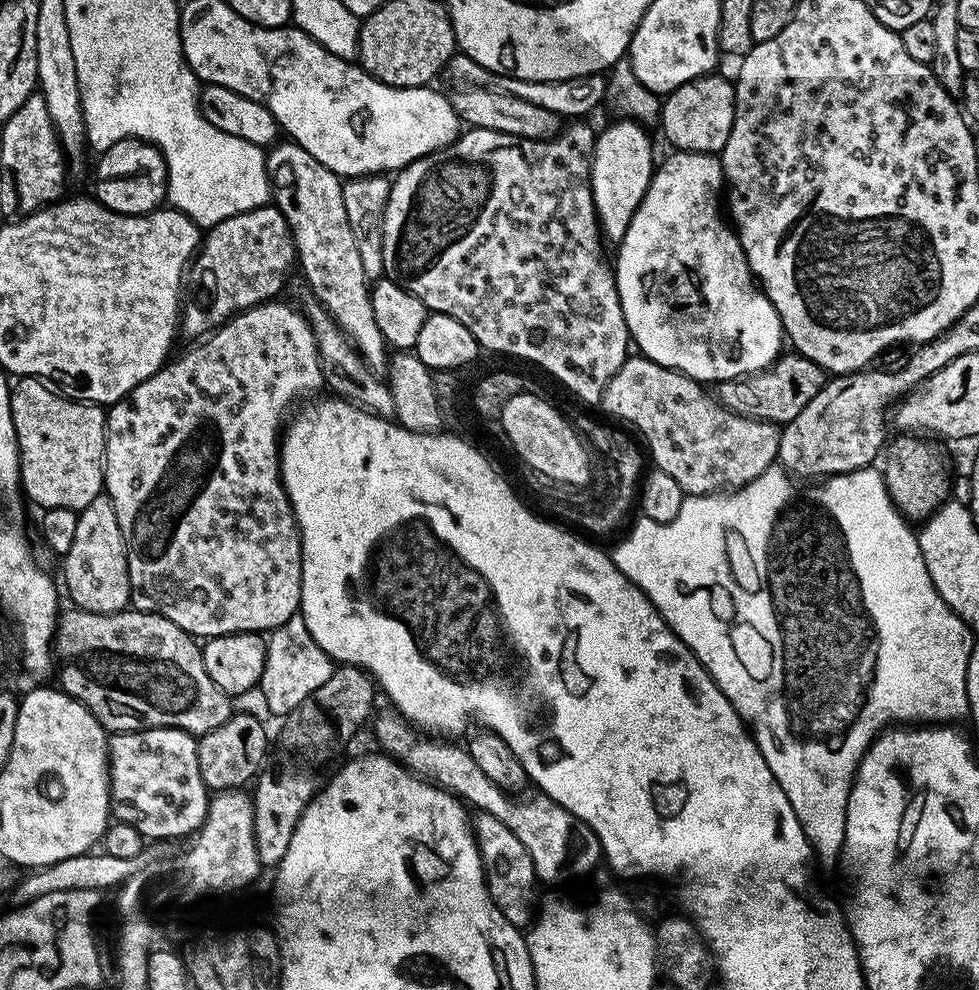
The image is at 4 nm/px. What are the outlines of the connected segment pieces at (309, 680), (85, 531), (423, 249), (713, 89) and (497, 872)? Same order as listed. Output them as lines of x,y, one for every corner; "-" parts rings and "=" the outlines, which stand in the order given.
296,613
282,626
269,633
265,645
263,673
260,676
258,692
261,692
267,710
277,718
288,716
314,690
330,680
335,663
325,654
306,627
304,616
=
107,494
96,496
90,506
79,509
74,543
62,557
62,564
64,584
68,587
68,596
75,607
94,614
114,614
129,607
132,587
126,546
118,526
118,514
114,514
114,506
=
572,122
560,135
551,140
531,140
521,136
502,134
485,128
469,127
461,131
458,139
439,152
418,158
395,173
386,202
382,222
382,262
383,275
398,286
402,286
414,298
418,298
428,308
429,313
441,312
450,318
458,318
470,334
480,344
481,349
505,352
520,360
529,360
540,368
545,368
552,376
557,376
574,395
593,406
599,405
600,395
625,360
630,355
630,337
626,318
622,314
620,295
616,289
616,273
613,265
604,257
605,241
596,219
596,207
592,197
592,151
596,145
597,133
592,132
588,122
=
720,75
699,76
663,97
658,128
664,131
664,136
673,144
673,149
718,154
726,146
726,138
730,138
734,122
736,89
729,77
727,80
=
477,811
471,817
471,821
472,831
476,833
480,860
484,864
484,874
493,899
509,920
521,922
520,920
529,919
528,921
531,921
533,919
532,911
536,908
538,881
534,862
530,858
530,854
526,854
526,846
522,846
522,842
518,842
518,838
514,834
510,834
510,830
506,830
506,826
502,826
502,822
498,822
498,818
494,818
494,814

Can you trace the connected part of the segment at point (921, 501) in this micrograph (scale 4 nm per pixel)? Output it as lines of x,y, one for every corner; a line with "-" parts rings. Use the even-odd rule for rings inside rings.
900,434
897,440
887,445
886,455
882,460
884,485
899,510
900,515
912,522
923,522
949,499
950,475
948,476
948,460
936,443
916,434
-
924,439
924,440
919,440
-
888,452
888,457
887,456

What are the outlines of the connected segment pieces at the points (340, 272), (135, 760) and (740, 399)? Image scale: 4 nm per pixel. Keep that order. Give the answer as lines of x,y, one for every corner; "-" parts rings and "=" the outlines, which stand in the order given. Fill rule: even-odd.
277,142
271,145
267,149
266,159
270,200
290,226
296,243
298,268
299,271
300,268
304,271
304,280
312,287
311,295
330,313
334,323
347,334
348,340
359,352
365,364
373,372
383,373
387,369
390,352
382,338
382,330
378,330
378,322
374,322
372,293
363,274
361,255
358,254
353,231
347,222
341,177
335,176
329,168
322,166
322,162
314,158
314,154
302,150
302,146
291,142
=
147,728
141,732
118,732
108,736
108,766
112,781
111,815
134,826
152,842
191,837
199,832
208,813
210,793
198,770
197,737
177,728
=
781,354
776,361
763,372
751,376
742,376
738,380
725,380
719,385
718,399
725,408
739,416
751,416
753,420
768,420
770,423
783,426
798,418
814,394
818,394
826,383
826,373
810,358
799,354

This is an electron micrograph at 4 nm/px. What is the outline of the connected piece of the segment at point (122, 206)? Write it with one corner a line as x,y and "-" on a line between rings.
123,140
114,142
105,152
99,153
96,164
96,192
94,198
102,206
106,206
112,212
126,214
127,216
141,216
147,212
155,212
165,203
168,194
168,167
164,161
164,155
148,144
145,140

